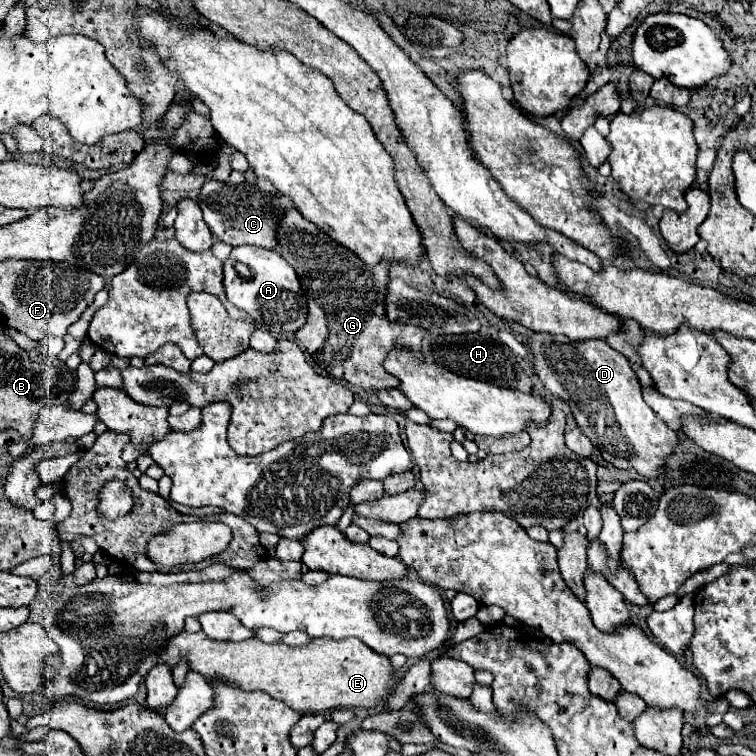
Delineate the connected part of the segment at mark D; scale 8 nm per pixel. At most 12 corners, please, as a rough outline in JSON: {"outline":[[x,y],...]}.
{"outline":[[528,339],[536,375],[618,469],[664,473],[678,435],[600,339]]}

